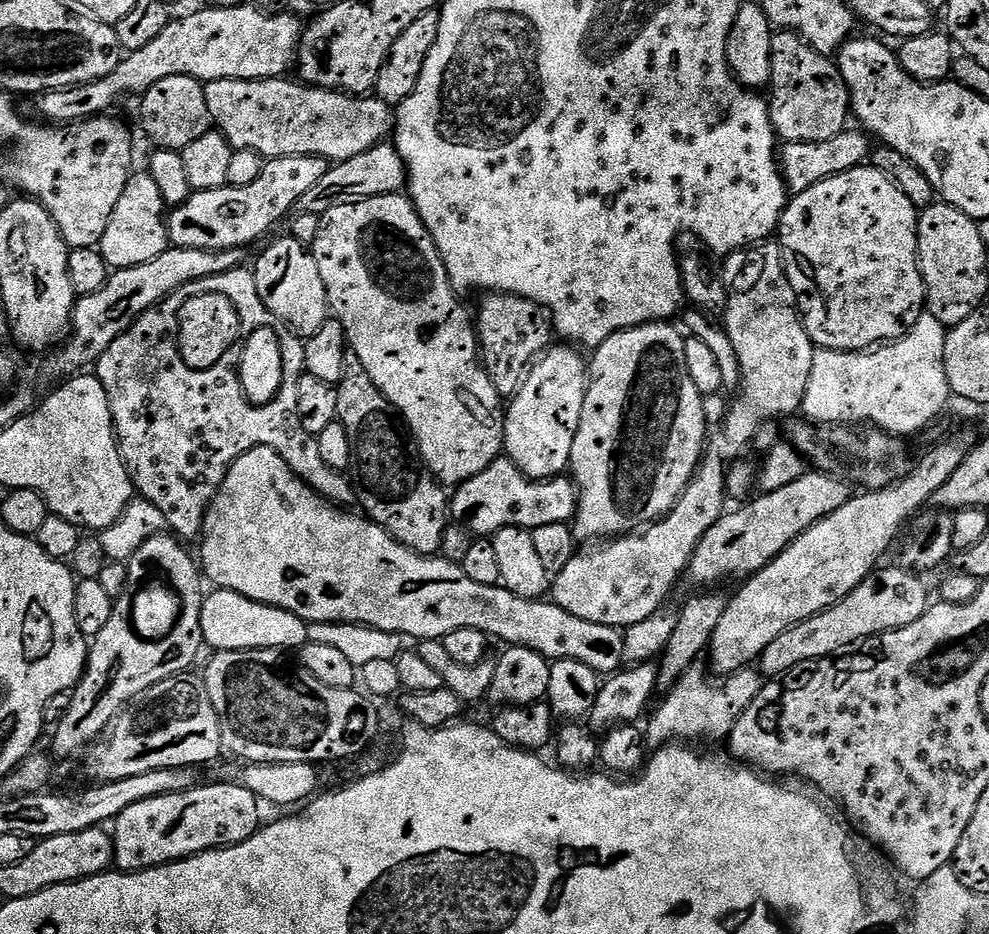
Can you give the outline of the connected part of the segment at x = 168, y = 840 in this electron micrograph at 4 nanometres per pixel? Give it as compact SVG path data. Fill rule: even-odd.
M235 782L203 784L178 794L146 798L146 802L134 802L134 806L122 810L122 814L114 821L112 832L116 851L115 867L122 872L145 872L148 868L172 864L175 860L186 859L187 856L197 856L199 852L211 852L214 848L233 848L260 831L262 804L254 793Z

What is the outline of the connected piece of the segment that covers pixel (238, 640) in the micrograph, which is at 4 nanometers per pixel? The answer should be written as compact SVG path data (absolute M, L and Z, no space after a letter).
M212 590L204 597L202 606L204 644L216 652L245 652L251 648L299 650L308 643L308 624L302 618L281 608L254 602L237 592Z

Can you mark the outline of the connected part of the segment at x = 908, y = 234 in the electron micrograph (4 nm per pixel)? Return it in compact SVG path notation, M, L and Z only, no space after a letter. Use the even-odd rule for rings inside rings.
M861 166L854 170L846 170L842 174L834 174L810 186L810 190L789 199L784 213L780 216L778 243L784 254L784 272L796 295L796 307L800 309L800 314L804 318L804 328L816 348L829 348L835 352L867 352L879 345L899 340L912 329L914 322L918 322L920 313L926 308L926 297L924 279L918 262L917 219L918 209L910 202L910 198L906 198L906 194L902 194L902 190L898 190L898 186L894 186L894 182L890 182L890 178L882 174L882 170L871 166Z

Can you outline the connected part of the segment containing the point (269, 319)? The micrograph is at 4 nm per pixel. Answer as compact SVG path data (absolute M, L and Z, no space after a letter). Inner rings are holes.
M241 266L233 272L202 278L182 286L149 312L142 313L121 336L114 338L94 365L94 375L102 382L108 395L116 442L120 445L120 457L128 468L133 489L143 499L158 506L167 527L185 541L195 541L203 533L208 507L218 494L229 466L251 448L273 448L292 467L294 474L298 474L298 478L305 480L331 504L352 506L358 500L353 481L348 481L345 473L326 466L316 437L301 432L300 423L296 421L298 382L305 371L304 340L291 328L279 329L284 381L275 402L252 404L243 392L237 365L246 348L246 340L260 327L276 328L278 324L276 316L270 314L262 298L258 298L255 275L246 269ZM195 308L196 333L185 332L184 327Z

